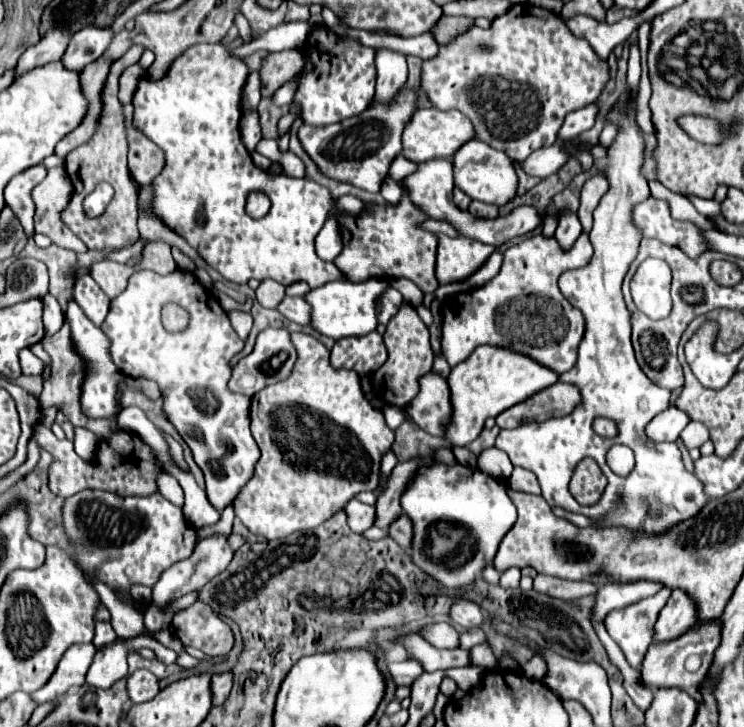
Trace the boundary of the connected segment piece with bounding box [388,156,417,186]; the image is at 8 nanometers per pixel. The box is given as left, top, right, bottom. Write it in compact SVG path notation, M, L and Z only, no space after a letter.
M397 156L395 162L391 164L388 174L391 174L393 180L397 180L397 182L403 186L403 180L405 180L407 176L411 176L415 170L417 170L417 164L415 164L415 162L407 160L405 156Z

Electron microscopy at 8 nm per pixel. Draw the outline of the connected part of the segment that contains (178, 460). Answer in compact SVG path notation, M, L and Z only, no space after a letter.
M165 434L165 438L167 438L167 442L169 442L171 456L173 456L175 464L179 464L181 468L185 468L185 470L187 470L187 464L185 464L185 460L183 460L183 448L181 448L181 444L179 444L179 442L175 442L175 440L173 440L171 436L167 436L167 434Z

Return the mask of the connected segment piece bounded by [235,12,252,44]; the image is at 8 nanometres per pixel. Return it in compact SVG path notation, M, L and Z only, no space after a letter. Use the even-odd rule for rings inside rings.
M241 12L235 17L235 25L238 27L239 35L243 39L243 44L250 43L252 41L251 29Z

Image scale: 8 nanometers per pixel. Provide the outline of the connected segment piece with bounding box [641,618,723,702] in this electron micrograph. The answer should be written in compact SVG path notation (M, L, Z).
M721 618L707 620L707 622L697 622L683 636L679 636L679 638L675 638L671 642L653 644L651 650L647 652L647 658L645 658L643 668L641 668L643 682L647 686L651 686L651 688L677 686L677 688L687 690L697 702L703 702L703 696L699 694L699 690L695 690L695 686L699 686L699 682L703 682L703 678L709 672L715 650L721 644L721 626L723 626Z

